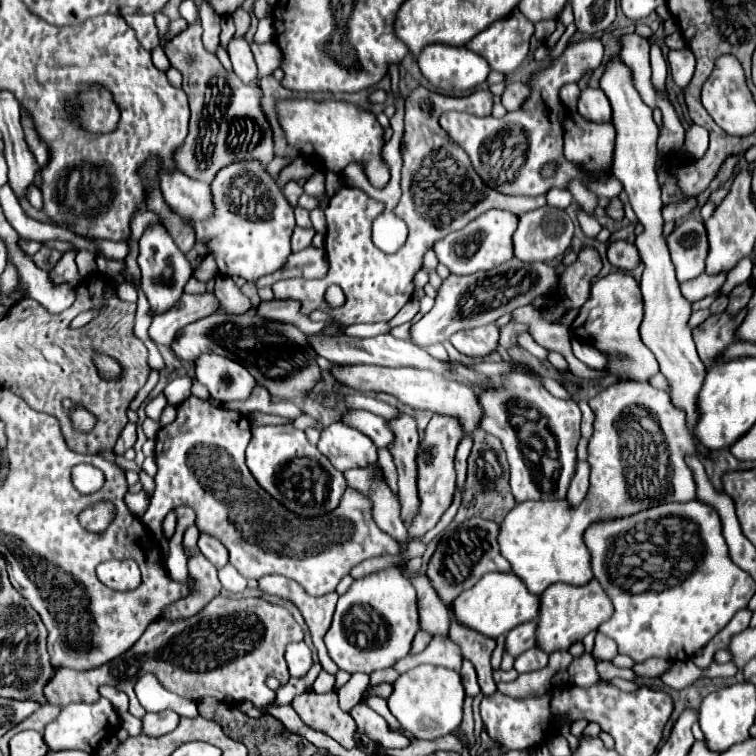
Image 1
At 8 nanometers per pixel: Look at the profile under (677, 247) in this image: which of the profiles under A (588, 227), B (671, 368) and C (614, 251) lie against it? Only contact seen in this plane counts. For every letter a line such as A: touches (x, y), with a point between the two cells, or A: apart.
A: apart
B: touches (671, 260)
C: apart

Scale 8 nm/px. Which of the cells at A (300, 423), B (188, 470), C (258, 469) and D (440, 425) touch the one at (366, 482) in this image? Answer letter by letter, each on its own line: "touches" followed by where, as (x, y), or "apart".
A: apart
B: touches (359, 492)
C: touches (344, 479)
D: touches (407, 531)

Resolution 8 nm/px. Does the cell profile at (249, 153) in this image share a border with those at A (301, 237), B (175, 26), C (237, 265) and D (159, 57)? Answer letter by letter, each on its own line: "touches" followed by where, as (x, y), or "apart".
A: apart
B: touches (176, 36)
C: touches (236, 163)
D: touches (167, 57)

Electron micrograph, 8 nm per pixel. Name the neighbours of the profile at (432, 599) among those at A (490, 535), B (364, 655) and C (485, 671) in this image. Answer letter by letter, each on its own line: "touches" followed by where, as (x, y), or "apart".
A: touches (435, 591)
B: touches (416, 602)
C: touches (450, 625)

